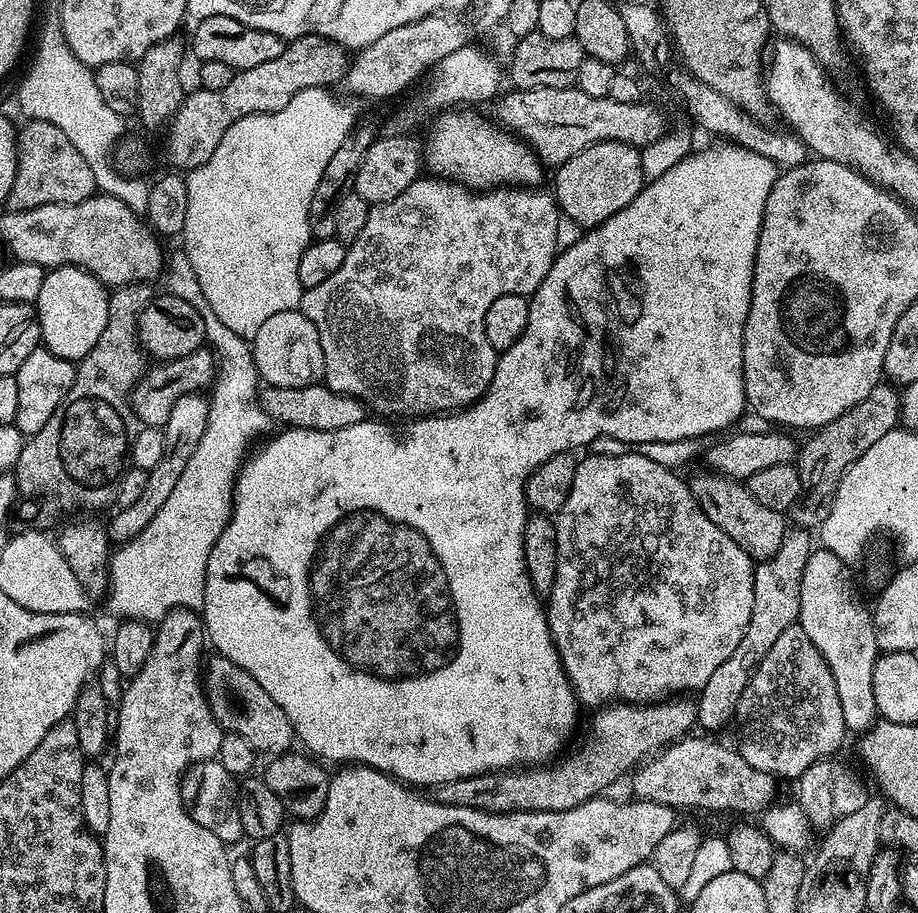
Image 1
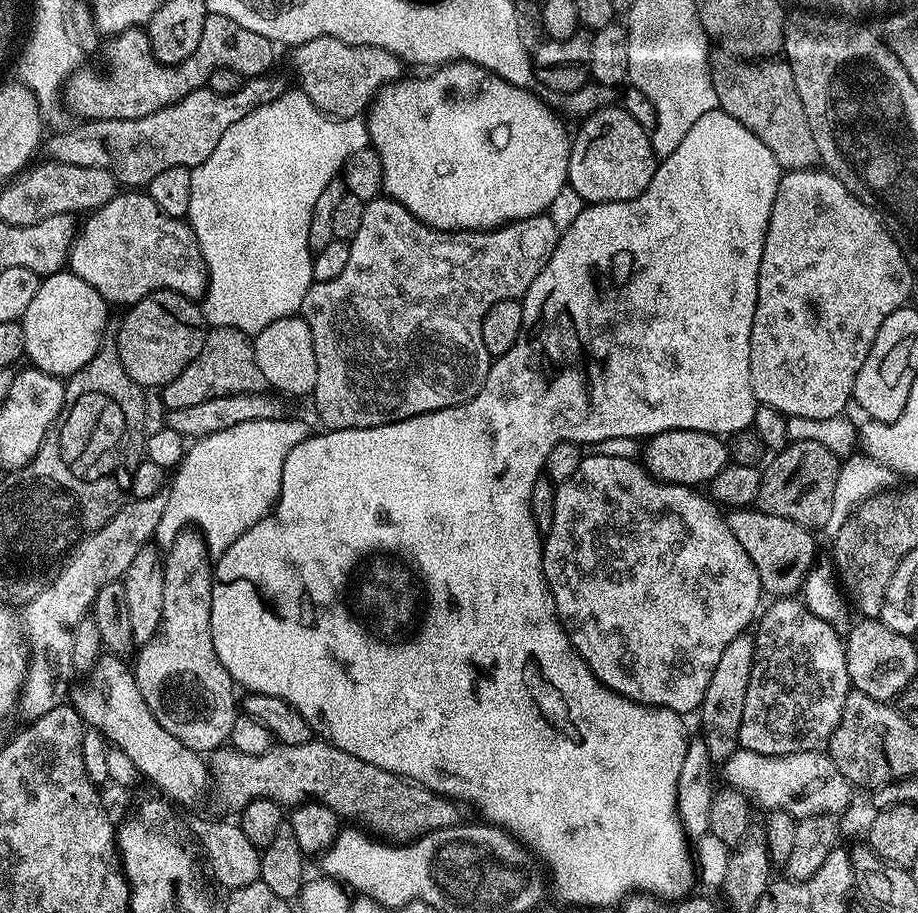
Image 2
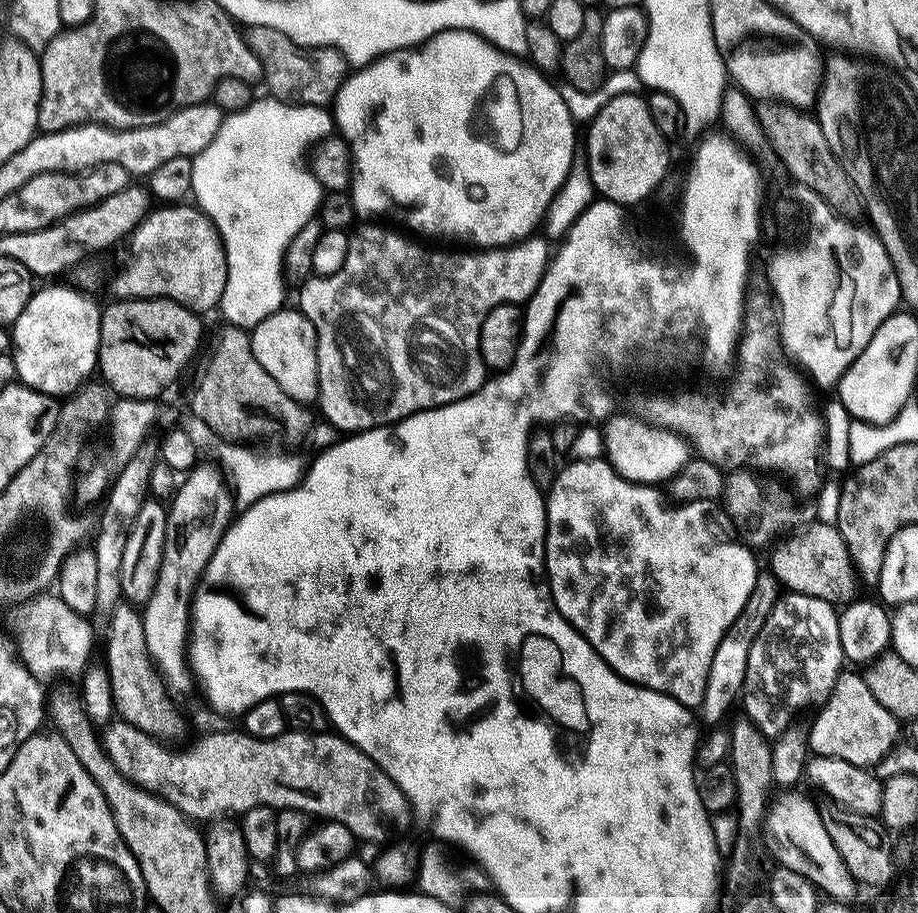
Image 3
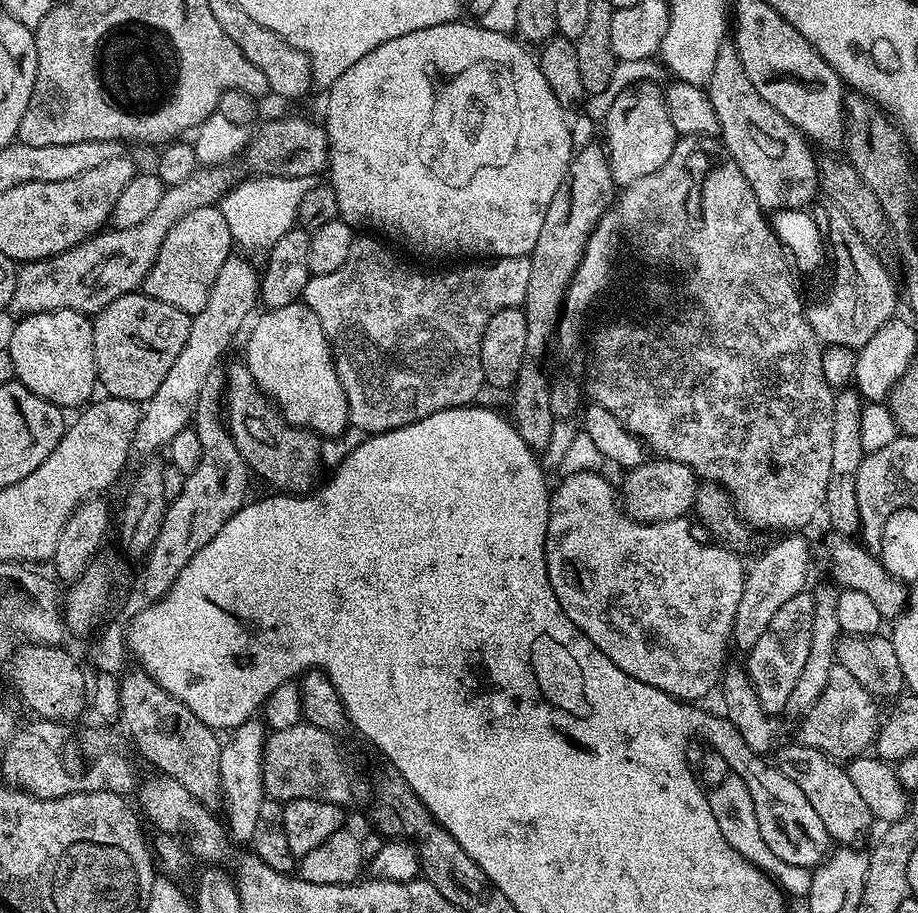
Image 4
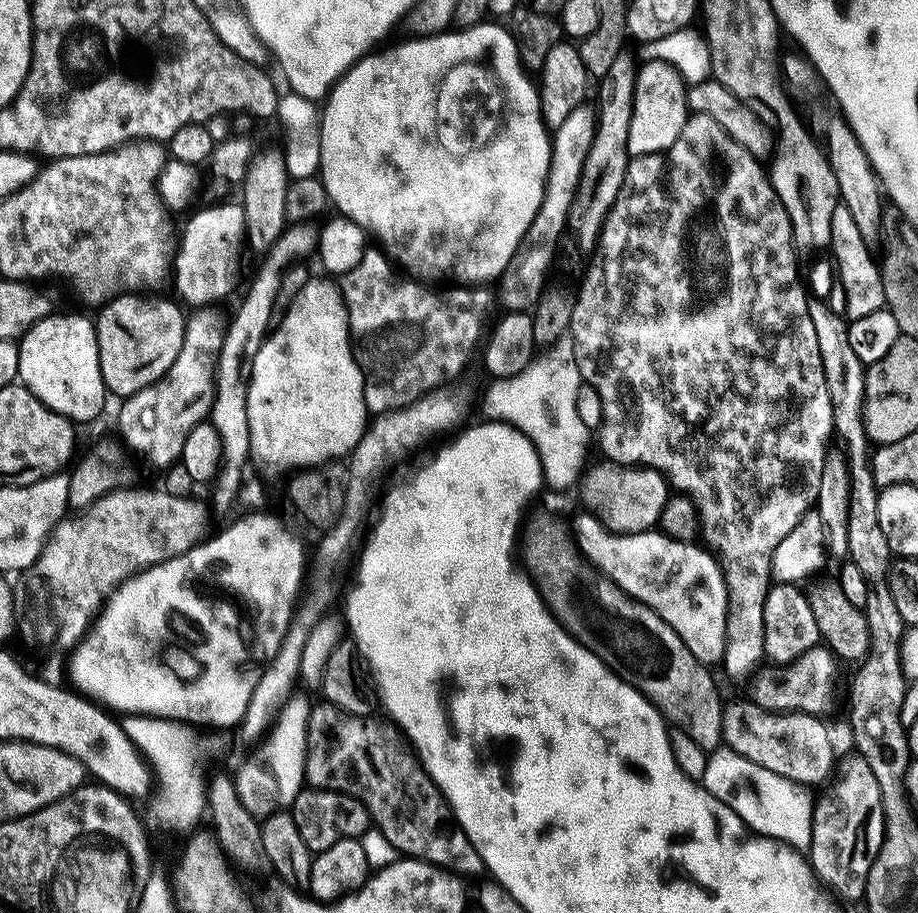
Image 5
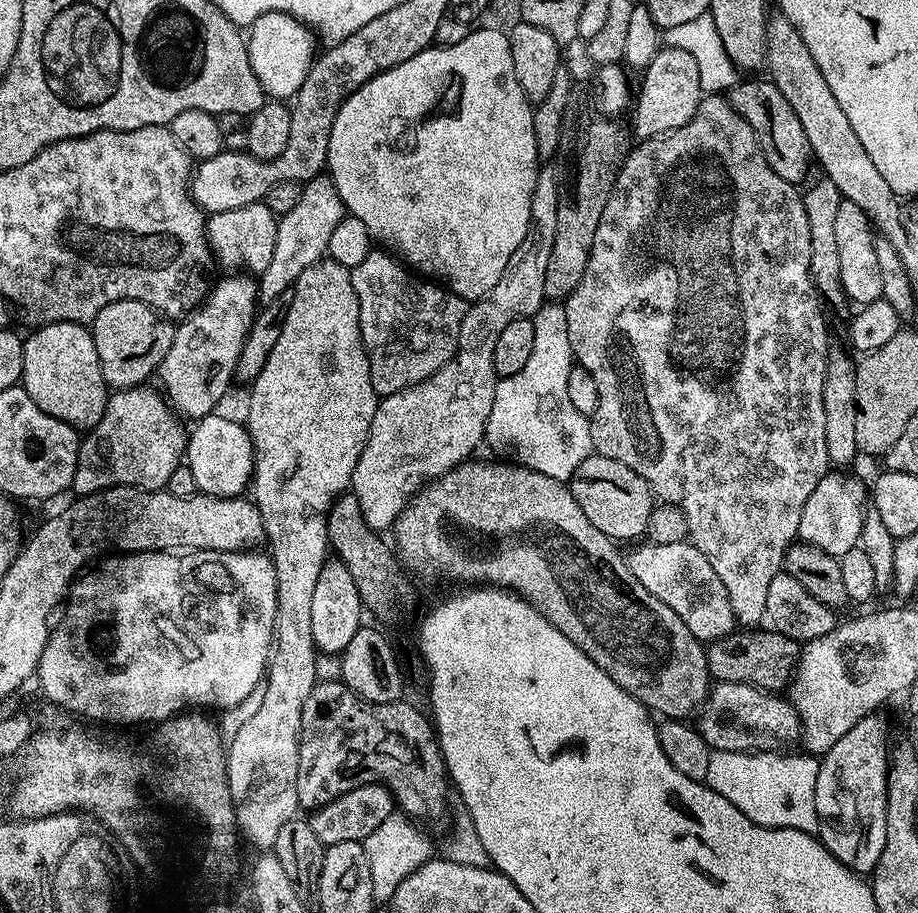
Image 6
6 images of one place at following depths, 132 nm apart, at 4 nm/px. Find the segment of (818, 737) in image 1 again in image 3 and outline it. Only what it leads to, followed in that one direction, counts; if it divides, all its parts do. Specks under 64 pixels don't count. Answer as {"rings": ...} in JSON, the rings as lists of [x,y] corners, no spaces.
{"rings":[[[785,595],[769,611],[765,624],[754,638],[742,691],[743,715],[752,721],[752,725],[765,738],[783,737],[791,729],[788,727],[791,726],[796,712],[810,707],[811,704],[823,705],[834,690],[836,679],[840,677],[846,661],[840,641],[840,617],[837,609],[832,609],[832,606],[829,601],[817,596]]]}

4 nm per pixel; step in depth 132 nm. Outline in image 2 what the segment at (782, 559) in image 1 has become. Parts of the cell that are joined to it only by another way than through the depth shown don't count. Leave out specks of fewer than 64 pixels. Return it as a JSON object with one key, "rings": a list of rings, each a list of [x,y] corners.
{"rings":[[[751,631],[740,633],[726,650],[722,650],[722,658],[718,658],[718,666],[714,666],[714,674],[710,678],[710,686],[704,695],[704,703],[698,709],[698,716],[704,722],[702,737],[712,762],[723,762],[732,757],[740,742],[740,723],[742,722],[742,706],[746,702],[746,686],[750,682],[750,670],[754,662],[756,637]]]}

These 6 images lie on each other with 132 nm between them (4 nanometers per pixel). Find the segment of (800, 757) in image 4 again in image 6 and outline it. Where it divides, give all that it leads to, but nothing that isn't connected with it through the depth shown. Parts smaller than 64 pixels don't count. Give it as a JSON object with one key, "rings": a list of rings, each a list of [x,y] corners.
{"rings":[[[717,683],[699,709],[699,716],[701,737],[717,752],[770,752],[783,749],[783,744],[797,743],[802,736],[800,715],[791,699],[763,692],[752,684]]]}

